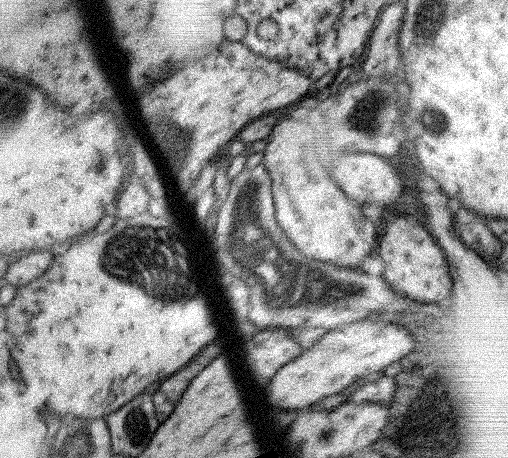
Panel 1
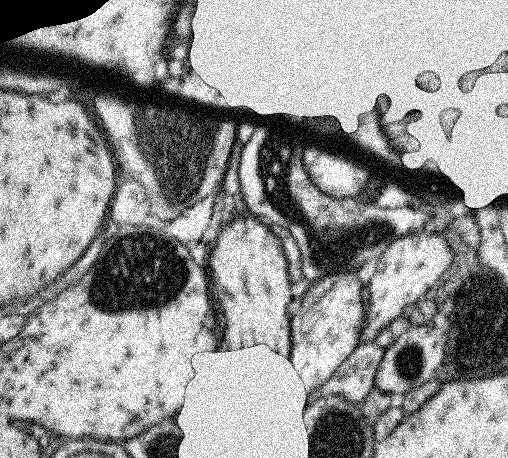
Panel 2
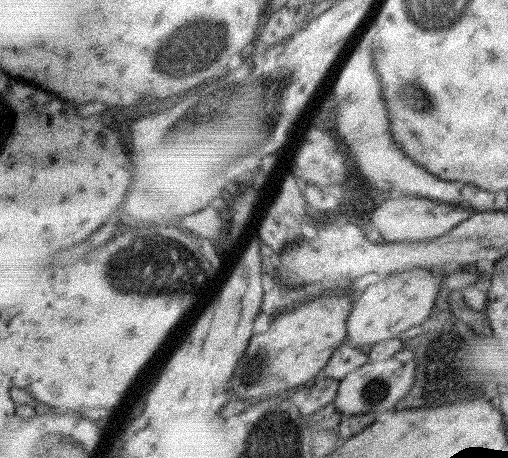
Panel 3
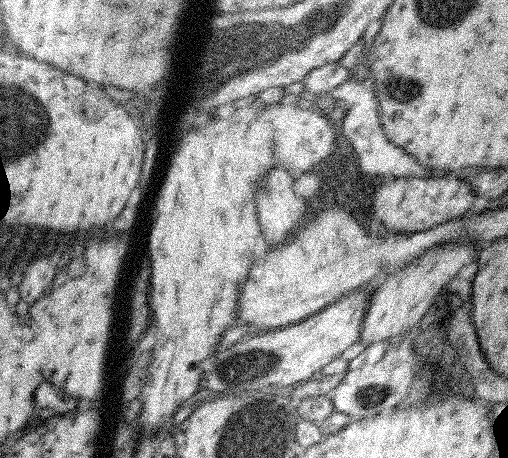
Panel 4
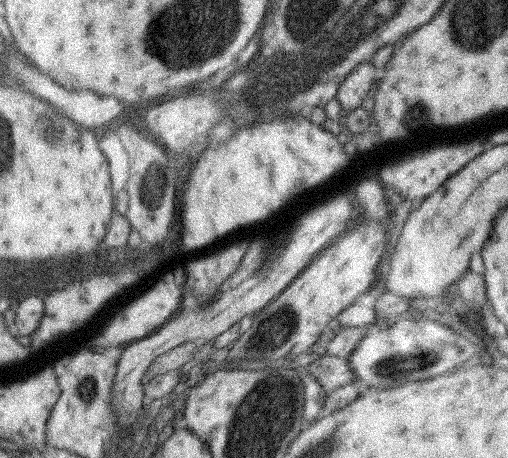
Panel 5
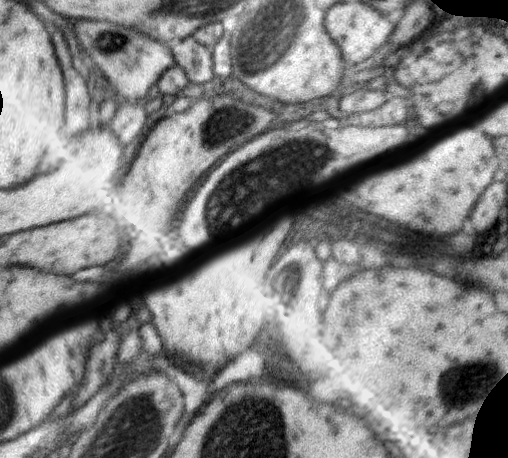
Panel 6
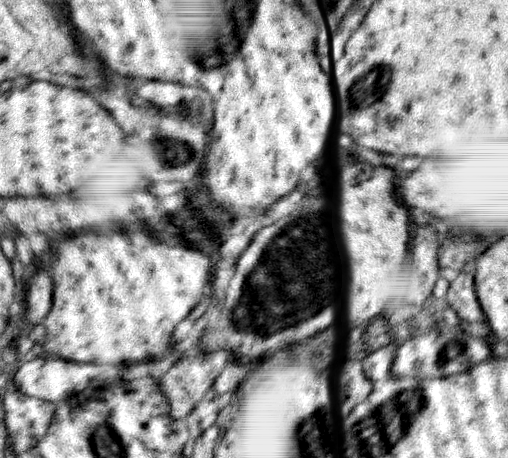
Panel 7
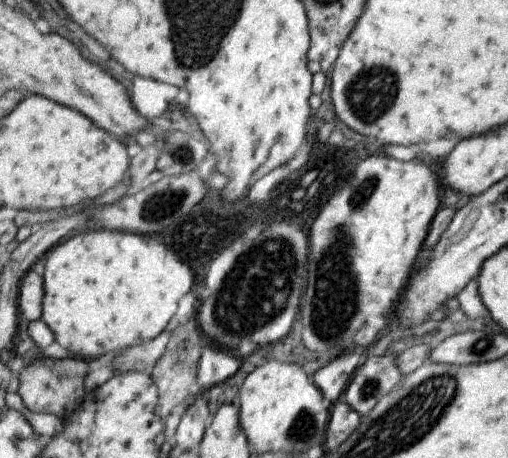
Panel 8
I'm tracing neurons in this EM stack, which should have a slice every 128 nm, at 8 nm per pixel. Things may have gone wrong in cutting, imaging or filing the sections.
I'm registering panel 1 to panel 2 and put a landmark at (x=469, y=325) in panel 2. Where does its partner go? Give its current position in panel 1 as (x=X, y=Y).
(x=436, y=401)

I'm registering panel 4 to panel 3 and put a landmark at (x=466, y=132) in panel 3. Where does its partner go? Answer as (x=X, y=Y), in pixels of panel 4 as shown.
(x=464, y=126)

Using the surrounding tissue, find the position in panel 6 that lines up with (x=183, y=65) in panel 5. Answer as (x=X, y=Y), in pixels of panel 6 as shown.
(x=267, y=415)

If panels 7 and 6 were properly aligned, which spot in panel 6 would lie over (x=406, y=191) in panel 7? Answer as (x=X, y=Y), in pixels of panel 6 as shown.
(x=95, y=255)

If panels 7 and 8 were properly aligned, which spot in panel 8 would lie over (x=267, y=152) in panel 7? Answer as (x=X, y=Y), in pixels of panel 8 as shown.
(x=252, y=157)

